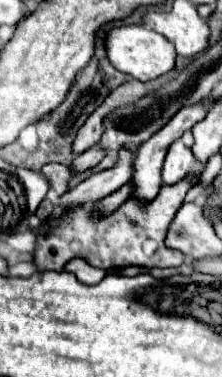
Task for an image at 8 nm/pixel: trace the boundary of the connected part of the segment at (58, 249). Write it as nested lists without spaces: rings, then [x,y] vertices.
[[[184,177],[182,181],[174,183],[174,185],[162,185],[160,193],[152,199],[152,201],[138,201],[134,197],[126,199],[116,211],[104,215],[104,213],[94,213],[96,203],[92,205],[74,205],[66,211],[62,211],[58,217],[48,217],[44,221],[40,221],[38,229],[36,229],[36,249],[34,249],[34,263],[38,271],[62,271],[62,267],[66,265],[66,261],[74,259],[74,257],[82,257],[86,259],[90,265],[94,267],[102,267],[102,269],[120,269],[120,267],[128,267],[128,265],[138,265],[138,267],[178,267],[184,263],[184,253],[182,251],[174,251],[168,249],[164,245],[164,241],[160,239],[160,221],[172,221],[172,217],[176,215],[176,209],[180,209],[180,205],[184,203],[184,195],[192,185],[192,177]]]

